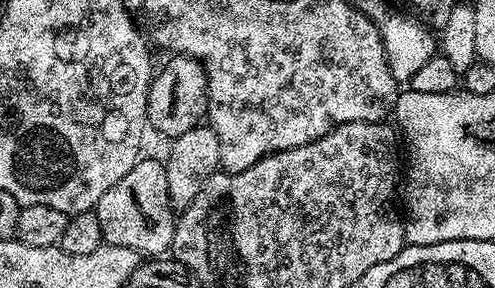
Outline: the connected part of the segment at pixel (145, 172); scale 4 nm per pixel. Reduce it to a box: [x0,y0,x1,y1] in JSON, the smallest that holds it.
[93,159,177,255]

